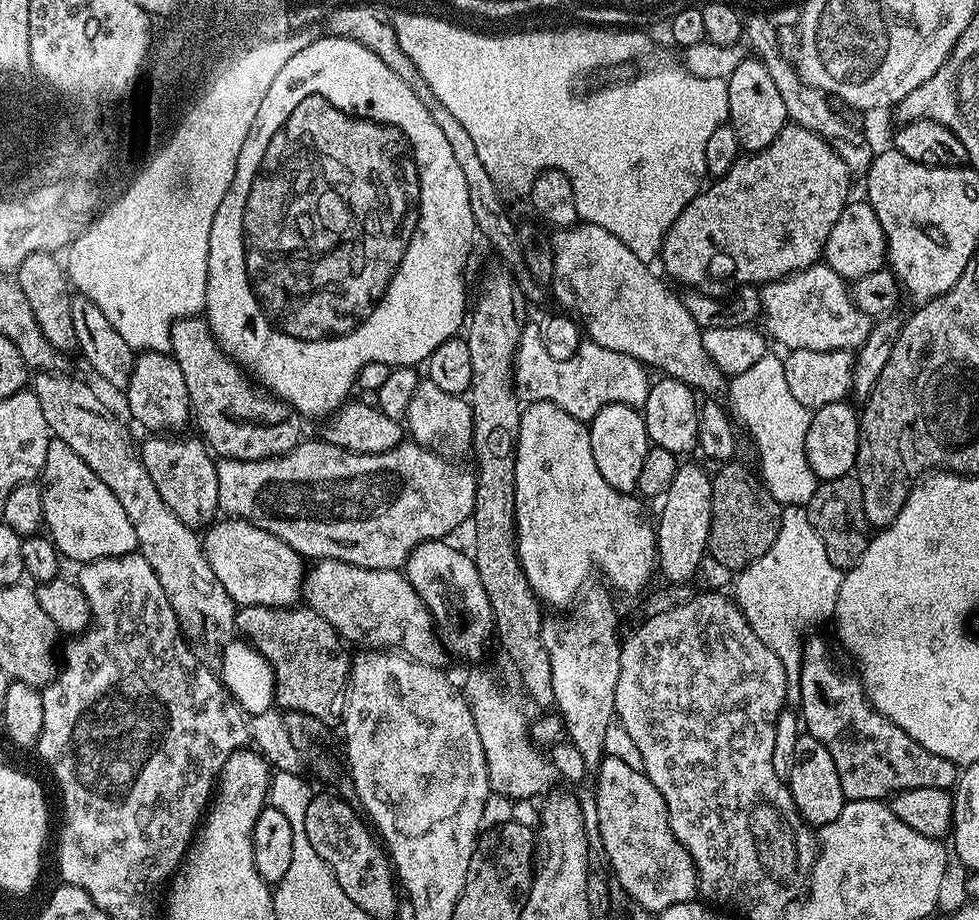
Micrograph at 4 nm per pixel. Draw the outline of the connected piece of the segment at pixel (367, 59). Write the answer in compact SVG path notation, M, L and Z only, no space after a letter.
M331 34L321 35L313 44L306 46L306 50L298 50L298 54L294 54L294 58L290 58L290 62L286 62L286 66L282 66L278 78L274 78L274 82L270 82L270 90L266 90L266 98L262 98L262 106L258 106L258 118L254 118L254 126L250 126L250 134L246 138L246 142L242 142L242 154L238 154L234 182L230 186L226 198L222 198L222 206L218 206L218 214L214 214L214 226L210 226L210 254L208 255L206 302L204 303L203 315L208 321L214 338L220 343L220 348L225 354L232 357L245 372L255 377L259 387L267 390L275 399L283 400L295 412L300 413L301 417L320 416L319 418L327 418L335 414L353 395L356 388L356 376L362 370L362 366L366 366L370 362L382 362L393 366L423 365L428 356L434 354L434 350L438 350L438 346L442 346L442 342L453 339L459 333L456 331L459 328L461 331L465 327L466 309L470 304L470 296L468 300L467 294L464 293L463 272L464 267L468 264L468 255L472 252L472 239L477 239L477 236L473 211L470 210L465 175L462 174L461 167L458 166L454 158L452 147L446 142L446 137L442 134L441 127L431 116L427 104L418 98L414 90L394 70L390 70L390 67L386 66L386 62L378 54L374 54L366 46L346 37Z

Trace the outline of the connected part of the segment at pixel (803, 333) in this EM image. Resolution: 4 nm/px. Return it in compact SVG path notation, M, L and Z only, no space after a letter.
M823 262L763 285L760 288L760 303L763 331L772 340L774 338L778 343L785 344L788 350L856 350L866 342L874 327L873 317L862 314L853 302L846 281Z

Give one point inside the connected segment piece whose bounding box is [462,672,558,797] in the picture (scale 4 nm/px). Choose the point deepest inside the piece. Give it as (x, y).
(515, 766)

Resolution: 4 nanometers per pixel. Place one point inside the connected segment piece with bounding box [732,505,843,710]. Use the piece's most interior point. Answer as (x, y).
(794, 585)

